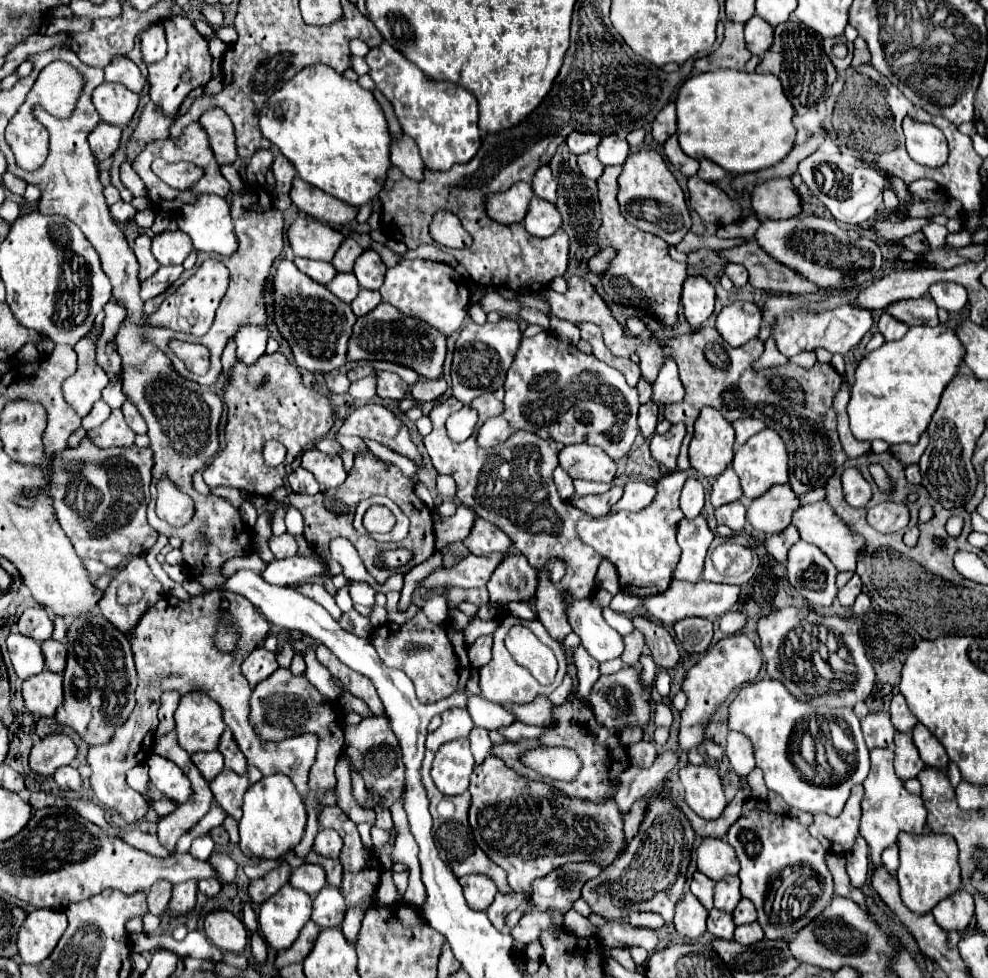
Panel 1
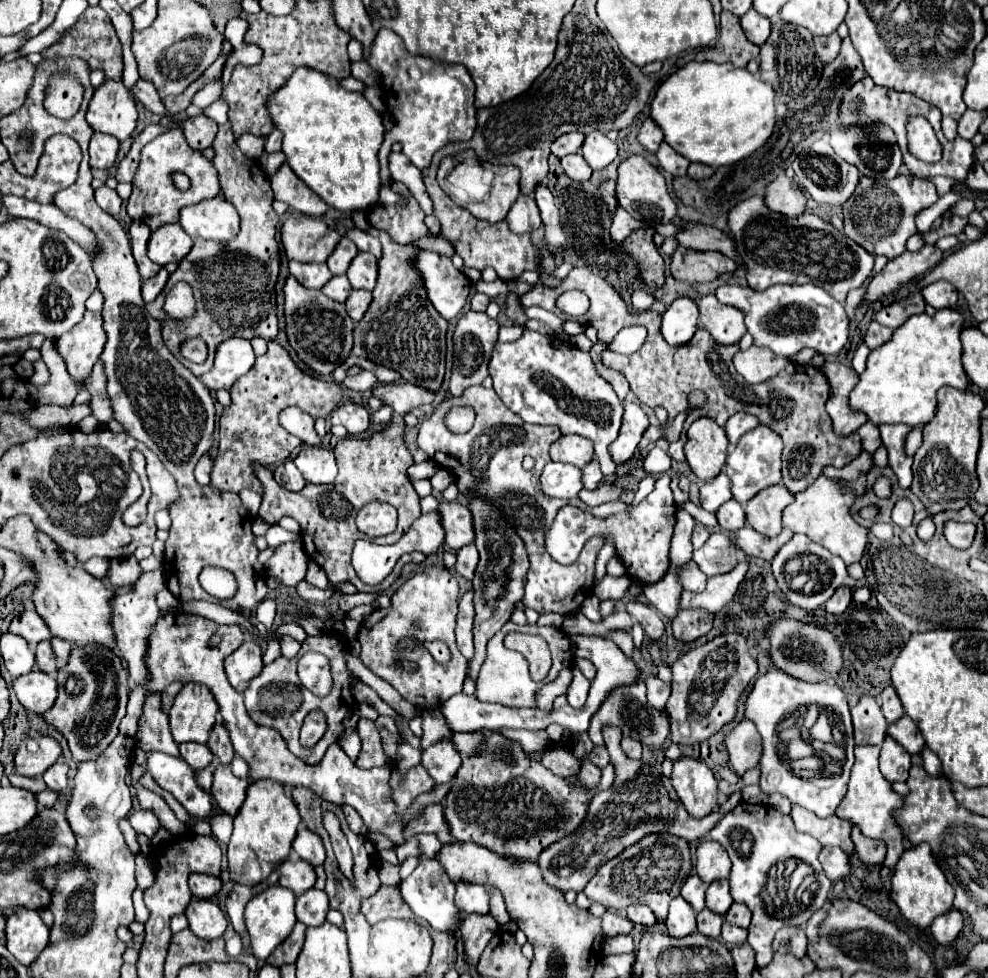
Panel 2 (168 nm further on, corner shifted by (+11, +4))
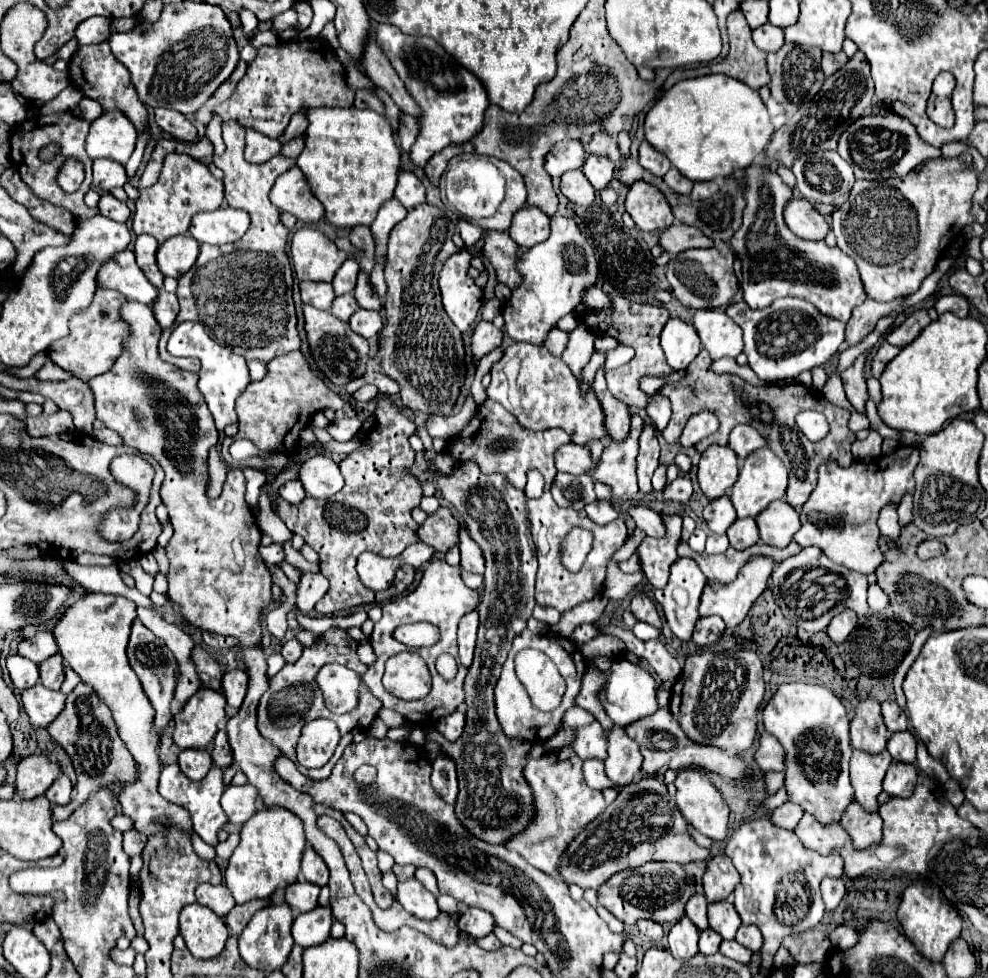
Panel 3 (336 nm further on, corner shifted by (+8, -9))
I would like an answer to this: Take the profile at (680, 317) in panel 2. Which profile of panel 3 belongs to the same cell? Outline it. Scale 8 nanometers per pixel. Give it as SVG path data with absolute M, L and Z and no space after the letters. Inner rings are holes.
M671 318L661 332L661 348L673 370L687 368L701 350L695 328L679 318Z

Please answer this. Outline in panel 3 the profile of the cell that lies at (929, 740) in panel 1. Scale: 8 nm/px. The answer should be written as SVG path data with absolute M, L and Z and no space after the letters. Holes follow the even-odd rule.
M895 732L887 742L887 750L895 762L915 762L915 738L911 732Z

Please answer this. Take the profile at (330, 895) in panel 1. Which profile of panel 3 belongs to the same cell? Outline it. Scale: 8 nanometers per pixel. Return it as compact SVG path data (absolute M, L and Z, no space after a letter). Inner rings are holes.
M317 906L311 912L299 914L291 926L291 934L293 934L295 944L299 944L301 948L323 944L329 938L331 922L333 922L331 908Z

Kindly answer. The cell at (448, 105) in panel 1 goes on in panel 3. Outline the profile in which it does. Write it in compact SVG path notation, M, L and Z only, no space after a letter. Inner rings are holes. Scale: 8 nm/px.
M375 24L375 40L385 50L391 66L397 70L407 90L413 94L415 102L423 108L421 132L411 148L411 160L415 166L423 168L429 158L441 152L451 142L467 142L481 132L483 116L489 106L489 96L481 80L461 66L445 48L437 48L437 42L429 36L401 34L397 26ZM439 56L439 62L437 62Z

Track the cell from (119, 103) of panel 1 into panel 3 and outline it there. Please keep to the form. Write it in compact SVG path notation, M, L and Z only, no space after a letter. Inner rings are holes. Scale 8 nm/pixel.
M113 110L101 114L91 122L91 132L87 136L87 154L91 160L109 158L119 164L127 164L137 144L137 132L125 114Z

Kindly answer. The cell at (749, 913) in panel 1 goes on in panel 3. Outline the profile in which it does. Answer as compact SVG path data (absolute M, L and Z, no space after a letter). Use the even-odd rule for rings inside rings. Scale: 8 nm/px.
M741 926L737 930L735 940L751 952L759 952L761 946L763 946L763 936L761 936L761 930L757 926Z

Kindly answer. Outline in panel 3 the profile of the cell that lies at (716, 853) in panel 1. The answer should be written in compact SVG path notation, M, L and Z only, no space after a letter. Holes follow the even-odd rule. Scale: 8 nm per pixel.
M719 854L707 862L707 872L703 876L707 902L721 902L731 898L737 882L739 882L739 874L729 856Z

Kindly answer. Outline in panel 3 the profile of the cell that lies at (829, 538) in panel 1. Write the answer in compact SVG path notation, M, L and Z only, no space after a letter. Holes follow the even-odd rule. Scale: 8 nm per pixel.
M899 446L893 454L881 455L869 462L853 460L853 464L847 468L839 466L833 458L825 460L817 470L817 486L801 508L801 528L795 534L795 542L801 548L821 548L833 562L849 570L873 574L881 562L885 562L885 556L879 548L879 512L887 504L899 506L901 498L915 490L913 470L917 464L917 446Z

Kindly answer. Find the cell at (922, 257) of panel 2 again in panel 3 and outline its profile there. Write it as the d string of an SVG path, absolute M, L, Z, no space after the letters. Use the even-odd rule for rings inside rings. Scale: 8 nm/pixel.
M867 298L861 306L857 306L853 310L851 320L847 322L845 342L849 346L857 346L869 332L873 332L877 320L883 318L883 316L887 316L889 312L893 312L901 302L903 302L903 298L893 300L893 302L887 302L887 304L881 304L881 302L875 302L875 300L869 300Z

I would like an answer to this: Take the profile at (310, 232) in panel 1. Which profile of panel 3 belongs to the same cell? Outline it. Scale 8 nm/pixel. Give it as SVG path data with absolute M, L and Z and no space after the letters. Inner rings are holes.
M307 226L293 234L291 256L297 278L313 282L331 282L339 266L349 258L325 234Z

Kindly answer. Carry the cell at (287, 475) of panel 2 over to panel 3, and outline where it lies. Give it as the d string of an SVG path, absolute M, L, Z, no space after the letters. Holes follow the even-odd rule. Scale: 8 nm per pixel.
M291 480L291 482L283 484L281 490L279 490L279 494L281 494L281 498L285 498L289 504L297 504L297 502L301 502L301 500L305 498L305 490L303 490L303 486L301 486L299 480Z

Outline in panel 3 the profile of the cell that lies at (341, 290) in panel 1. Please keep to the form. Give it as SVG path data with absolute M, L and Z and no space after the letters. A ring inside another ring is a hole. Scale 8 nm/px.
M345 294L345 296L337 296L333 306L331 306L331 314L335 318L339 318L341 322L349 322L349 318L353 316L353 312L357 310L357 302L353 298L353 294Z

